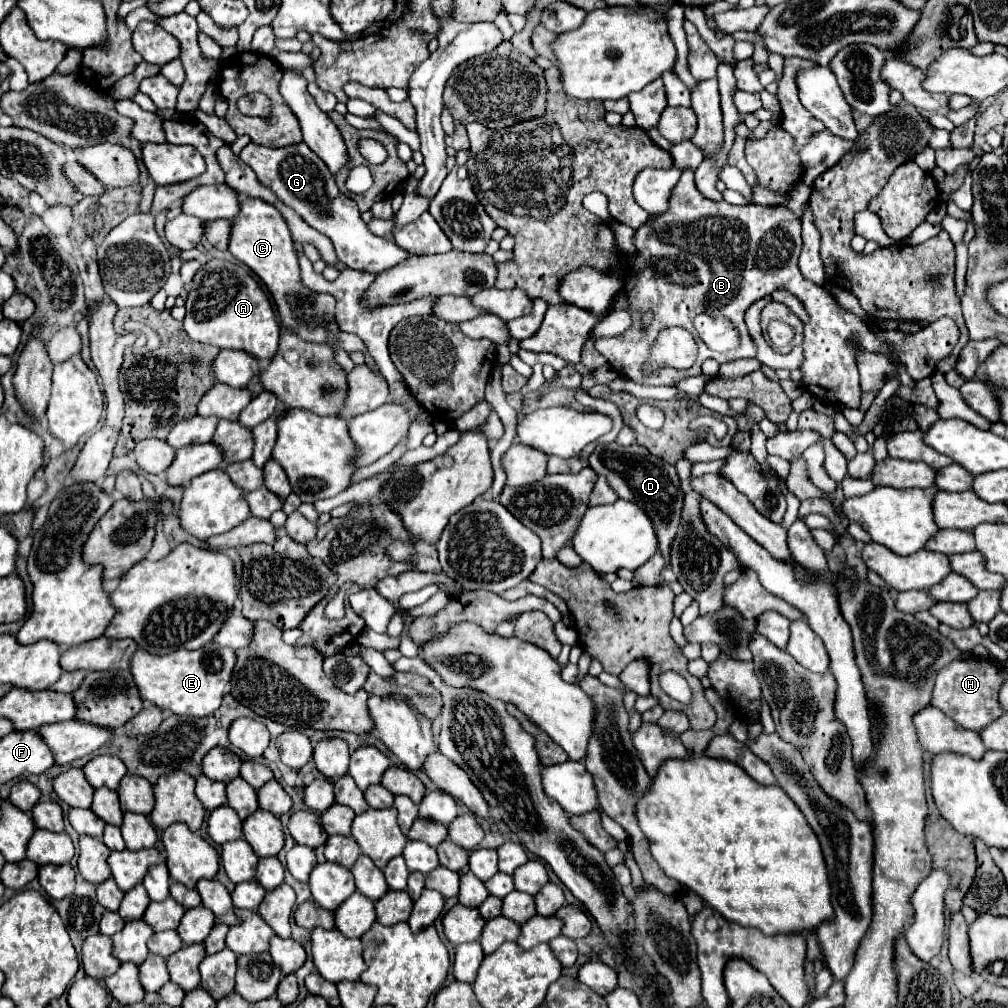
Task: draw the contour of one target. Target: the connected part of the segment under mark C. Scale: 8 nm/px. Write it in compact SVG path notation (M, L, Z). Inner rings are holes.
M244 198L242 200L242 210L238 214L238 218L232 224L232 236L230 236L230 246L228 250L246 266L250 266L254 270L254 274L266 284L266 288L270 290L276 306L278 306L278 314L280 314L280 322L284 324L284 328L292 328L292 332L296 332L296 336L300 336L300 340L308 340L314 344L328 344L328 324L334 320L336 316L336 300L334 296L328 294L316 294L310 288L302 286L300 280L300 266L298 266L298 252L294 248L290 230L286 226L286 220L282 218L282 214L268 202L260 200L260 198Z

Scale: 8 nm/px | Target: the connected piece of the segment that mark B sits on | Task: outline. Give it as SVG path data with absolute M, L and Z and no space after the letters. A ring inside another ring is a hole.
M684 172L674 186L666 214L650 216L648 222L636 230L636 248L636 286L612 304L612 308L626 308L632 314L634 324L624 336L600 338L598 352L606 356L608 364L616 372L640 384L672 386L682 378L702 374L700 364L708 358L714 358L720 364L740 358L756 358L756 342L748 334L744 312L760 296L772 294L780 286L798 296L810 314L810 322L804 326L804 360L800 364L802 384L816 398L830 404L846 408L860 406L860 378L856 364L858 350L886 354L888 358L898 360L906 372L914 372L916 378L922 378L932 376L936 364L946 358L958 342L960 332L952 318L940 318L914 334L886 328L874 330L868 322L844 310L826 286L804 280L798 268L802 252L802 222L792 210L784 206L732 206L728 202L712 202L700 196L690 172ZM646 310L654 310L654 322L646 332L640 332L640 318ZM700 312L730 318L740 330L742 346L726 354L706 348L694 330L694 318ZM670 326L680 326L694 336L698 344L698 358L692 368L676 370L662 366L652 376L646 376L644 364L648 364L652 344L658 334ZM850 340L858 346L848 346Z

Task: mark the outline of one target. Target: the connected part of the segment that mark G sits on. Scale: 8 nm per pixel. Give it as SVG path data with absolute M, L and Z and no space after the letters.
M250 142L240 152L240 158L256 172L260 184L270 188L278 196L278 200L290 206L306 224L332 240L338 260L348 268L380 274L400 264L400 260L412 256L404 252L404 248L400 248L396 242L370 232L368 224L360 218L356 202L338 190L334 176L328 172L326 164L306 144L266 148Z

